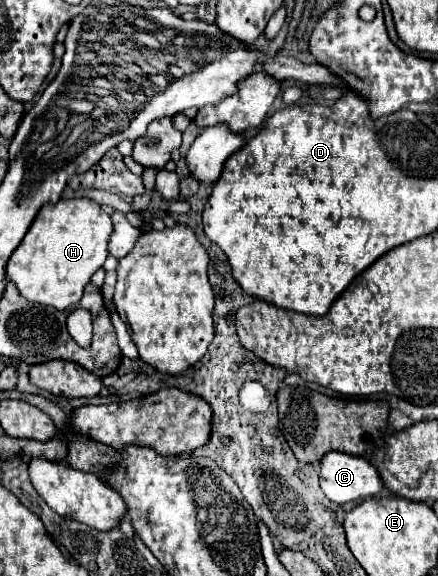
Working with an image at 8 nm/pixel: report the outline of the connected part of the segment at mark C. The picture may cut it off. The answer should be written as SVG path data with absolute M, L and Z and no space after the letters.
M331 451L321 459L319 471L325 495L337 505L375 497L383 489L379 471L363 457Z

